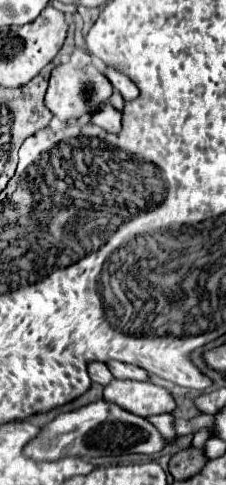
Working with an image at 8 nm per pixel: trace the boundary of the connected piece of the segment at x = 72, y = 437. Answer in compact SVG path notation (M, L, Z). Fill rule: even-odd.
M98 400L78 410L56 416L50 424L40 428L38 436L34 436L34 440L30 440L30 444L26 444L22 452L26 452L26 456L30 456L32 460L54 462L64 456L94 458L112 454L154 454L166 444L168 440L162 440L146 418L138 418L136 414L130 414L116 404Z

